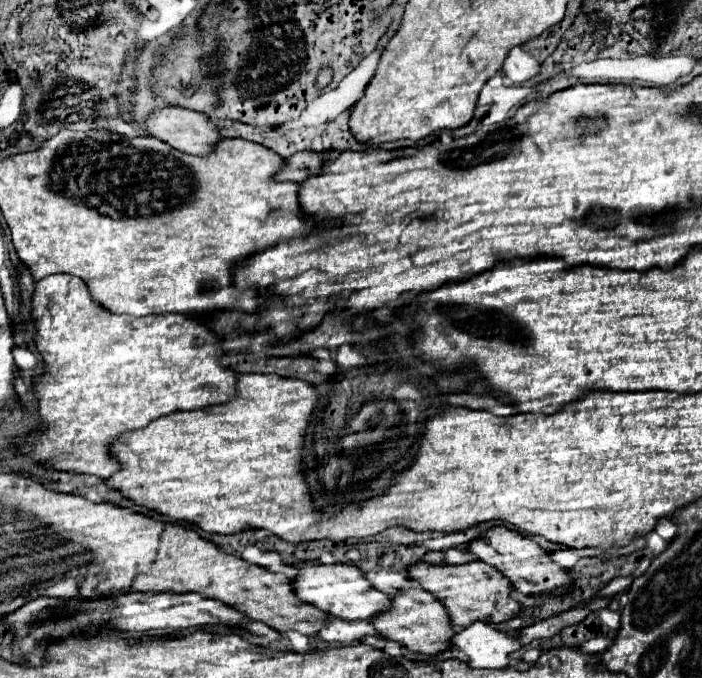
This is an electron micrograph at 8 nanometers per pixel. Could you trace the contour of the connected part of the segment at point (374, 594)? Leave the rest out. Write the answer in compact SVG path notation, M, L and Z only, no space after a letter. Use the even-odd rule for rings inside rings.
M302 562L298 564L300 576L294 580L296 594L302 602L314 604L316 608L324 610L326 614L340 618L340 620L372 620L374 616L386 612L392 606L392 598L380 590L376 590L364 576L364 572L354 564L312 564Z

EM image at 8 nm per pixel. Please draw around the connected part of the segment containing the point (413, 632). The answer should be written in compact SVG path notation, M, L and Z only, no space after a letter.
M406 588L400 590L394 596L394 614L384 614L384 618L374 618L372 622L376 630L394 642L400 642L404 648L418 652L418 654L428 654L436 656L444 650L450 648L450 640L454 636L454 628L450 624L448 612L442 602L438 602L436 596L422 588Z

